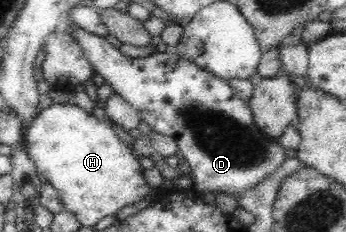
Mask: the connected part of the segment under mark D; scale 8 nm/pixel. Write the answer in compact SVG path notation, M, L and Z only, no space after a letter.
M70 22L70 34L94 67L99 81L109 84L115 93L138 110L140 119L148 123L153 131L175 138L179 151L191 167L192 189L199 195L214 191L215 195L227 193L236 199L246 189L271 175L287 159L287 149L277 139L271 139L260 132L250 107L234 93L228 80L201 69L190 58L181 58L171 49L166 52L155 51L145 57L129 57L107 42L105 37L84 30L73 22Z

